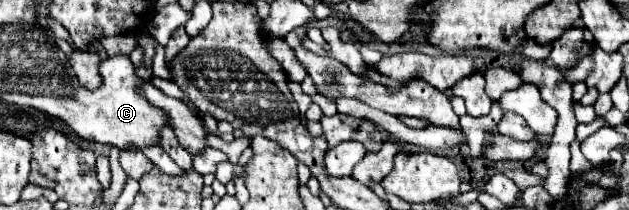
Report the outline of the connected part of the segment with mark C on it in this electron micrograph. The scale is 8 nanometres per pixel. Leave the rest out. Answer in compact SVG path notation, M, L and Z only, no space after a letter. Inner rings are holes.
M125 55L107 57L101 63L101 77L103 85L97 91L79 89L73 95L29 95L35 97L35 103L31 99L31 105L41 107L41 111L55 115L57 119L63 119L79 137L97 141L97 143L109 143L119 149L145 149L161 143L161 129L171 127L171 117L167 111L151 105L141 89L145 83L139 75L135 65Z

